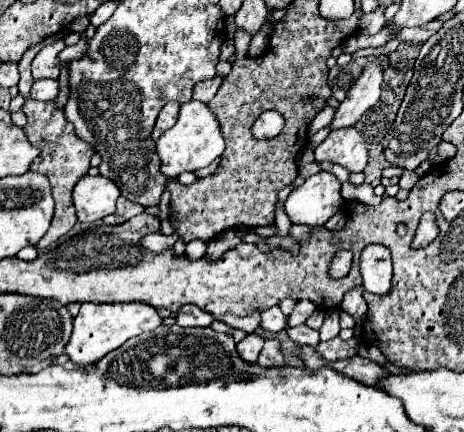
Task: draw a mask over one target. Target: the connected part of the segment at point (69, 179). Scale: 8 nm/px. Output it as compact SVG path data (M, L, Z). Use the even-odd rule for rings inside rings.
M47 37L43 39L41 43L37 43L35 47L31 47L23 59L19 61L19 73L21 73L21 81L19 81L19 93L25 97L25 105L23 105L23 113L27 115L27 125L25 125L25 135L29 139L29 143L33 147L41 147L41 153L39 157L31 163L29 171L35 171L35 173L43 173L47 175L49 183L51 183L51 189L53 189L53 199L55 199L55 215L53 215L53 221L51 221L51 227L49 231L41 237L41 241L35 245L39 251L47 249L51 243L55 243L59 237L63 237L75 223L77 223L77 217L75 217L75 207L71 203L71 191L75 187L75 183L79 181L79 177L83 177L87 171L89 171L89 159L91 155L95 153L91 145L83 143L77 133L73 131L73 125L65 119L63 115L63 109L55 107L53 101L35 101L29 93L31 89L31 61L33 57L53 41L55 37Z

